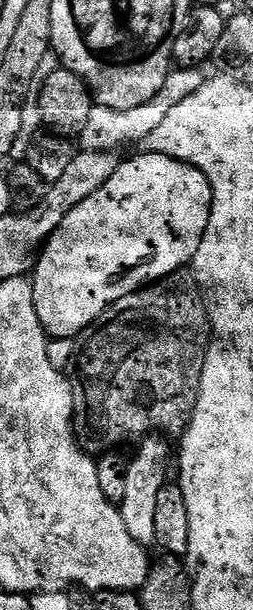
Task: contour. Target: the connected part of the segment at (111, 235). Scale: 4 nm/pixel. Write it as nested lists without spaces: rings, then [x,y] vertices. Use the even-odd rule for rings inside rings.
[[[146,153],[126,163],[125,160],[118,162],[111,181],[63,217],[63,225],[46,241],[31,272],[35,313],[39,313],[39,321],[50,340],[76,340],[84,336],[85,330],[111,305],[151,283],[178,274],[184,263],[185,266],[192,264],[193,254],[199,249],[199,241],[211,217],[212,200],[207,177],[183,161]]]

